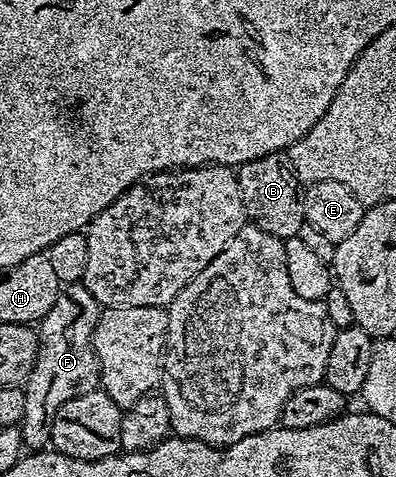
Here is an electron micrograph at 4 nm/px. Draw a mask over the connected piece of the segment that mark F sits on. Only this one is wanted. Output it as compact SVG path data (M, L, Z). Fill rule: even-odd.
M83 282L61 286L58 301L38 324L40 348L32 371L22 384L24 415L18 424L25 448L43 451L52 442L54 413L74 397L100 387L100 366L92 348L94 329L101 313L100 302L85 289Z

